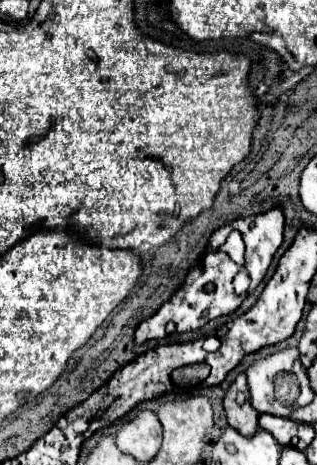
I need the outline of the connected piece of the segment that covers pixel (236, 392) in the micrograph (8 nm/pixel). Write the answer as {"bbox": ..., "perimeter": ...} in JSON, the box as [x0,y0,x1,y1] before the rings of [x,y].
{"bbox":[224,373,258,437],"perimeter":[[[240,373],[236,377],[236,381],[230,385],[230,389],[224,397],[224,409],[226,409],[226,417],[228,417],[230,427],[240,431],[244,437],[250,437],[250,435],[256,433],[258,413],[254,411],[254,407],[250,407],[244,373]]]}

